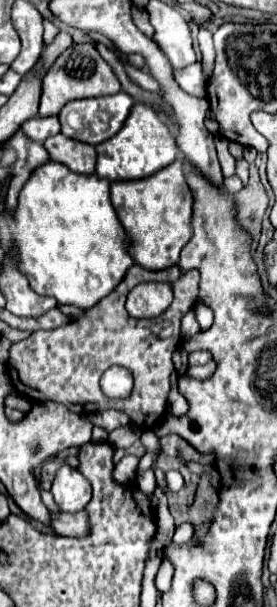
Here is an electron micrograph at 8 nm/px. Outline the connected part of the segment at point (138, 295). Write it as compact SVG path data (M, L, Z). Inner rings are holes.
M143 282L137 284L127 296L127 312L133 318L157 318L173 301L173 290L167 282ZM145 312L149 316L145 316Z

